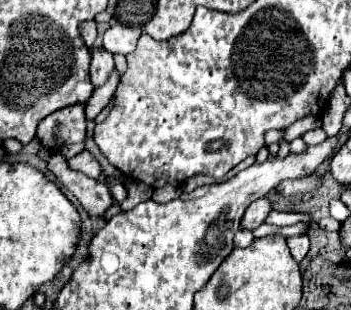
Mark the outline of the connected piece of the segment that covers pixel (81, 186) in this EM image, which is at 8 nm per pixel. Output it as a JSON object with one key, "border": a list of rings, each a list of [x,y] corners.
{"border":[[[55,153],[49,159],[49,169],[65,183],[69,191],[73,191],[73,195],[81,201],[81,205],[89,211],[89,215],[99,217],[113,205],[113,197],[107,185],[99,179],[91,179],[79,171],[73,171],[63,155]]]}

